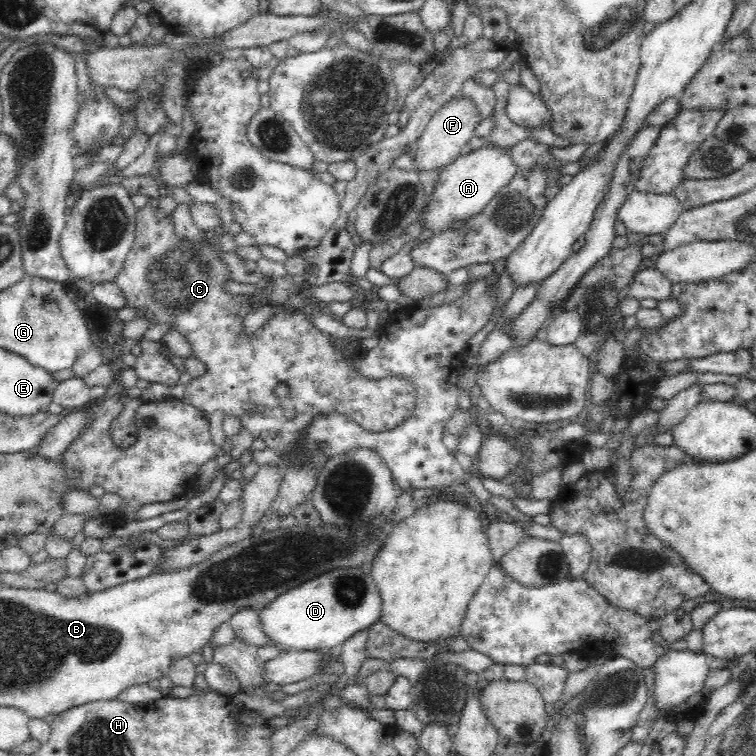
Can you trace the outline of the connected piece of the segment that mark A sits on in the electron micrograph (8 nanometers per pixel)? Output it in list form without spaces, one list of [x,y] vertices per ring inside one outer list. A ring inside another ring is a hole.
[[[484,142],[478,149],[461,155],[440,172],[438,183],[426,208],[421,210],[426,229],[437,233],[448,230],[453,221],[464,221],[482,213],[490,202],[514,180],[518,167],[506,147]]]

